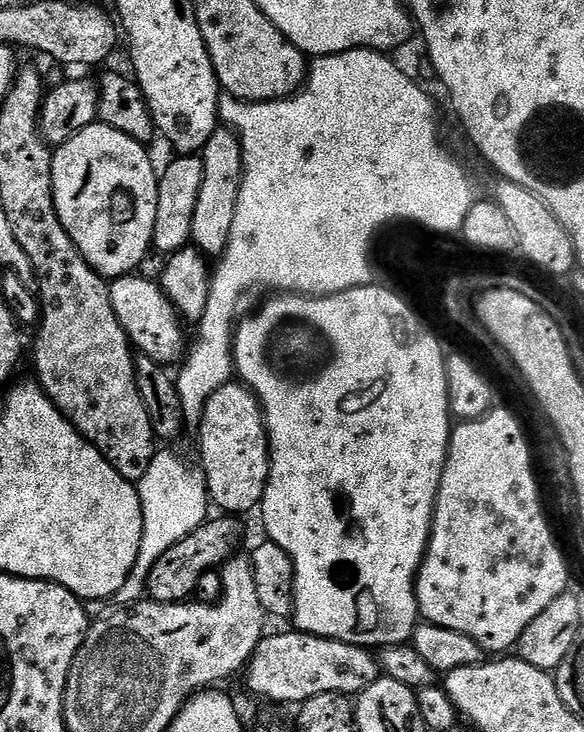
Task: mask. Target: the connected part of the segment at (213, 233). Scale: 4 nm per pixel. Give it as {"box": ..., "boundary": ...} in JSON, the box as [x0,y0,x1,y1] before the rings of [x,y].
{"box":[191,126,244,258],"boundary":[[[217,126],[202,150],[200,161],[202,190],[198,190],[198,206],[194,206],[191,243],[205,257],[216,258],[228,245],[230,226],[234,226],[234,210],[238,206],[238,194],[244,177],[244,159],[239,136],[227,126]]]}

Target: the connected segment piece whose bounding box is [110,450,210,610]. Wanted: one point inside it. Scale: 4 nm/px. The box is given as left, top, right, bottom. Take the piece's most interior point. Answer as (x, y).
(175, 500)

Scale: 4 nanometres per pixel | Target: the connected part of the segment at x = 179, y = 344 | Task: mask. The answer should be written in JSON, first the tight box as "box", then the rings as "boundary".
{"box":[108,274,185,366],"boundary":[[[137,274],[118,276],[111,281],[108,293],[114,306],[114,314],[122,330],[126,330],[128,339],[137,353],[149,356],[161,366],[169,366],[168,364],[172,363],[175,365],[185,355],[185,325],[171,302],[165,298],[164,289],[157,281],[147,280]]]}

